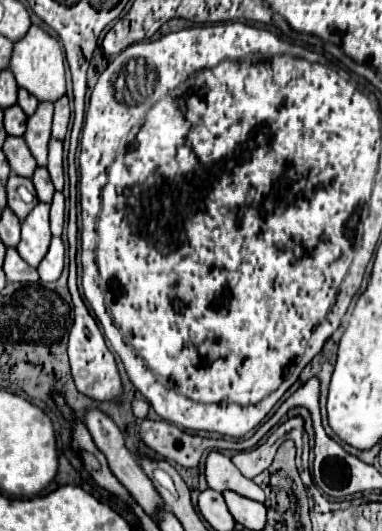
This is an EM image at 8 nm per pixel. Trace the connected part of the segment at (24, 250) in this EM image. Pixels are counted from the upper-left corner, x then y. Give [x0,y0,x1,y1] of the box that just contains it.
[16,201,52,267]

